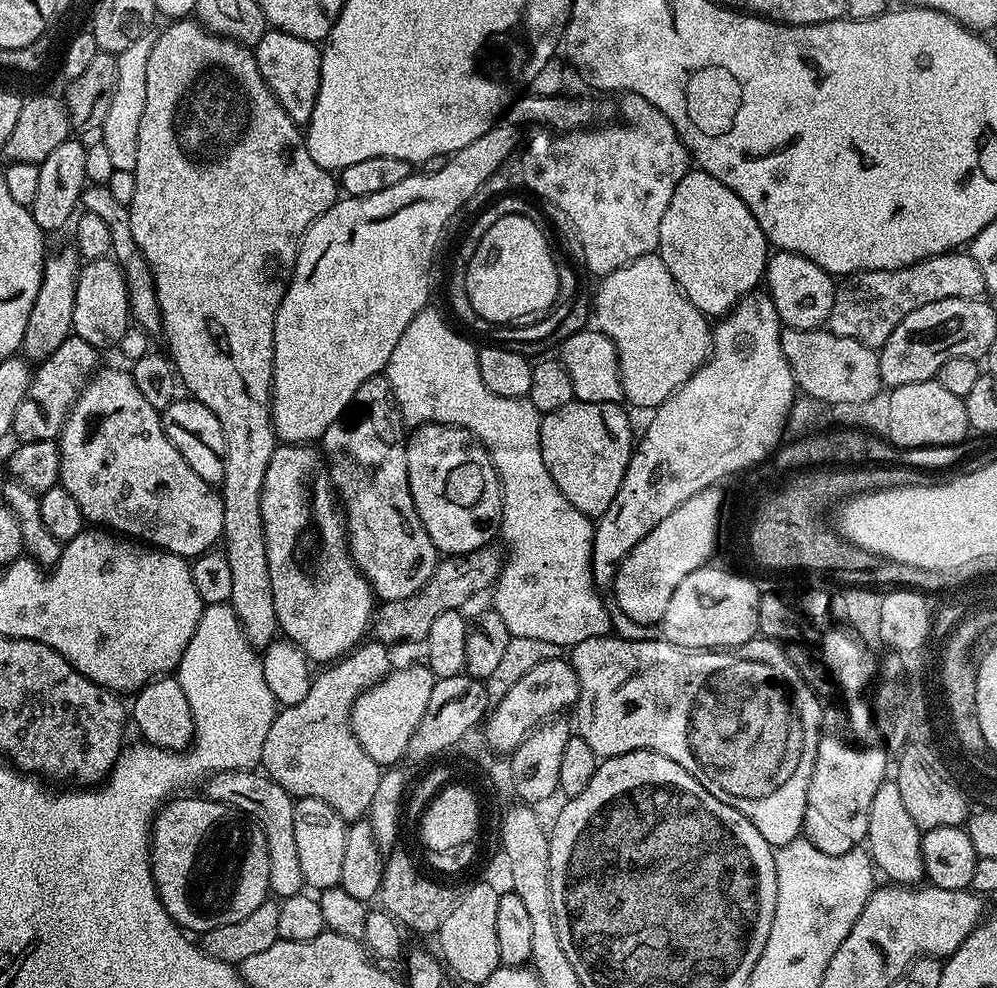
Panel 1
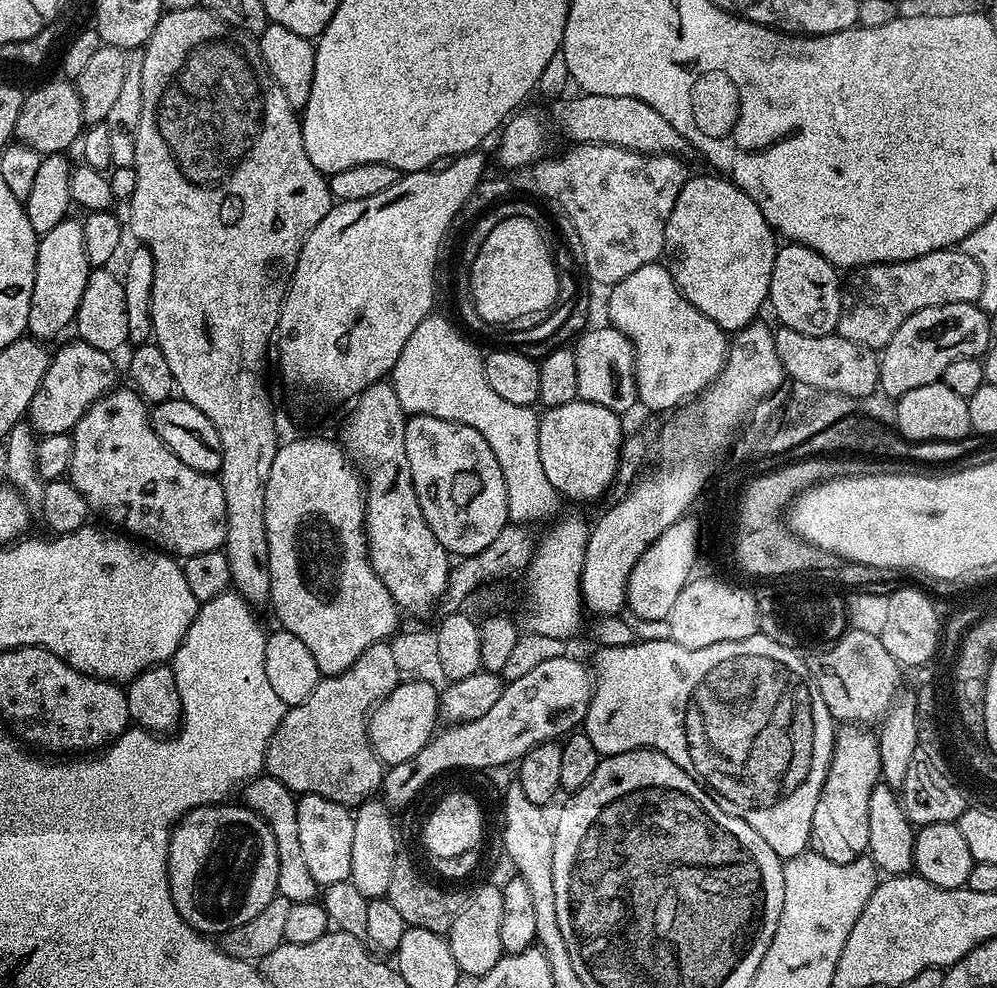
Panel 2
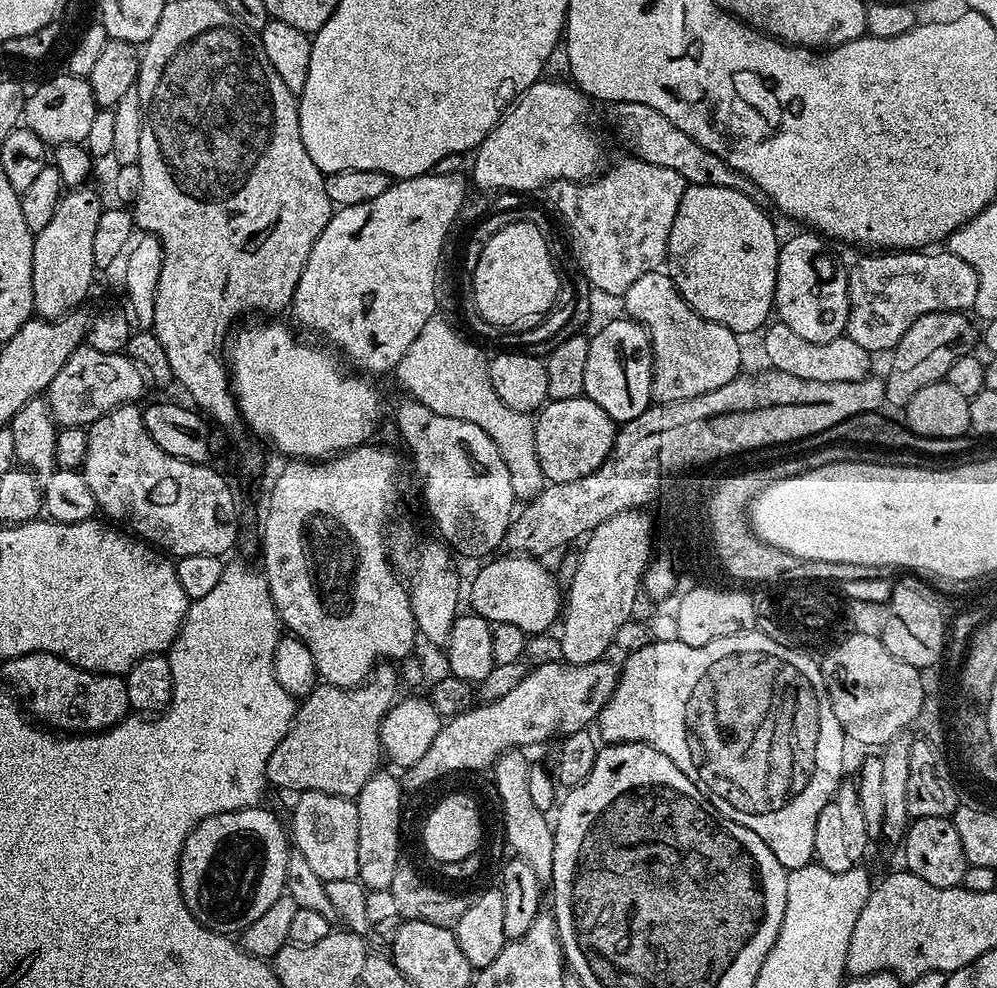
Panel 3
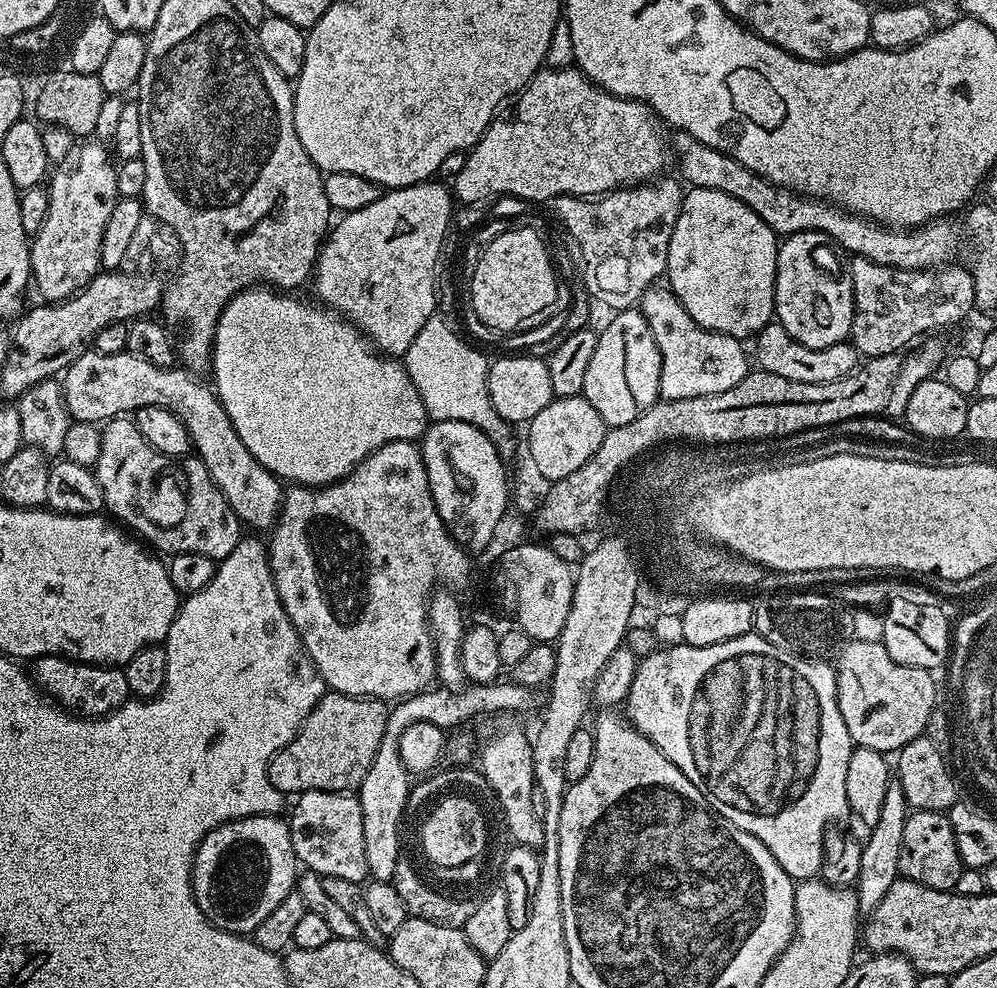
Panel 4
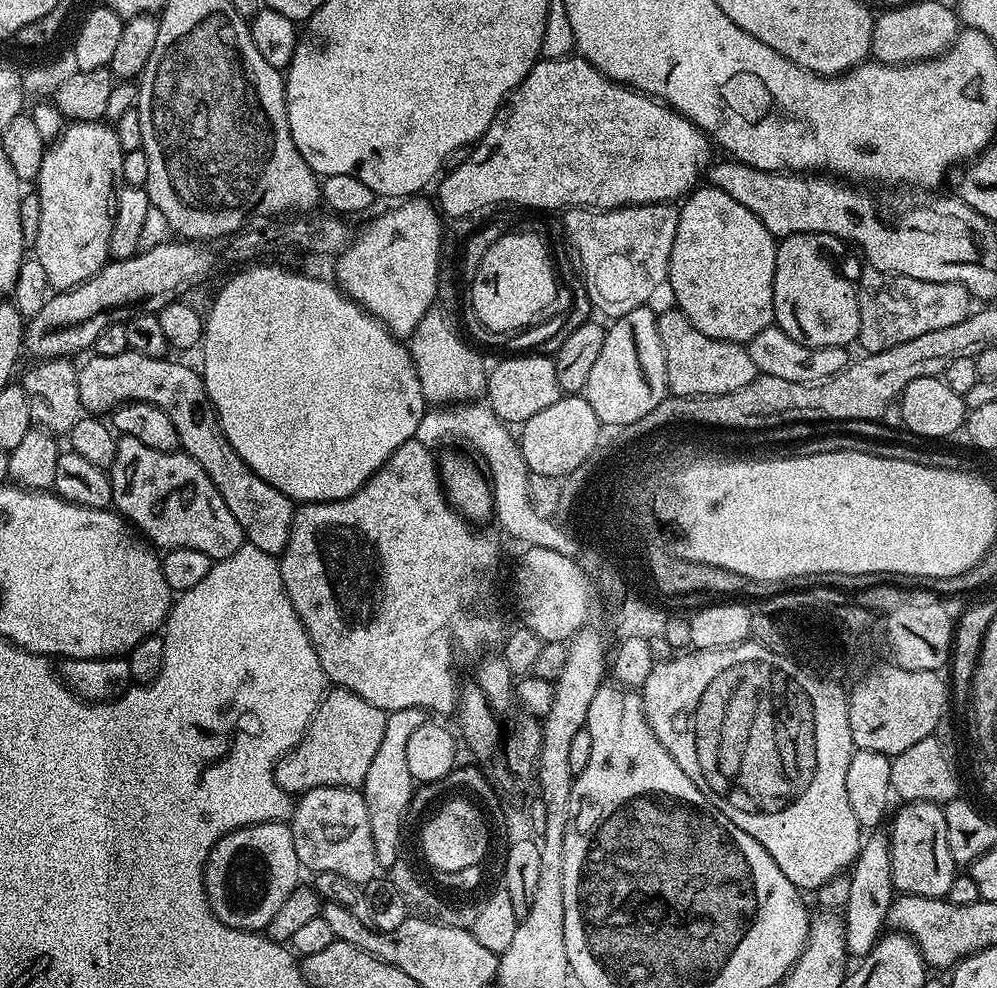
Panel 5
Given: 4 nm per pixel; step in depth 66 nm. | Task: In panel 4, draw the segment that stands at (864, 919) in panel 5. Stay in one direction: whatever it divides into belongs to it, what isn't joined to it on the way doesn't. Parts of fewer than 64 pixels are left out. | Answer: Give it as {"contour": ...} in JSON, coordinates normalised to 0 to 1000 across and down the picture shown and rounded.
{"contour":[[[892,788],[889,808],[885,811],[885,824],[881,824],[881,832],[877,832],[877,836],[870,843],[871,851],[868,849],[863,859],[863,876],[857,902],[864,924],[875,924],[881,917],[881,913],[889,909],[889,901],[893,901],[893,897],[897,897],[897,893],[903,887],[905,840],[909,840],[912,821],[909,804],[905,804],[902,788]]]}

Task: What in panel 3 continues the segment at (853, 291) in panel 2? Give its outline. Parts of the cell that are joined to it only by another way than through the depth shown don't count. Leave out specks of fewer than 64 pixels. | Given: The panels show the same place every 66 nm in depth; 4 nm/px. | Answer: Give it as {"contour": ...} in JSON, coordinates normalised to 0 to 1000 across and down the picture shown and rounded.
{"contour":[[[887,253],[882,257],[863,257],[850,272],[851,325],[847,330],[849,339],[865,354],[876,358],[890,357],[905,342],[908,332],[919,323],[934,316],[967,316],[974,313],[980,301],[982,281],[977,270],[957,256],[944,253]]]}

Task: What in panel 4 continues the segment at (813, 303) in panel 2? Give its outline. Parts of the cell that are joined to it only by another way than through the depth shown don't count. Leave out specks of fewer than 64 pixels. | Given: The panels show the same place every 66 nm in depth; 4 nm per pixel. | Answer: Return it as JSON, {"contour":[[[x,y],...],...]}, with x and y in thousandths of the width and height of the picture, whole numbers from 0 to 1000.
{"contour":[[[797,235],[781,244],[778,253],[777,323],[804,350],[827,352],[848,347],[855,338],[855,284],[835,256],[836,244],[826,235]]]}

